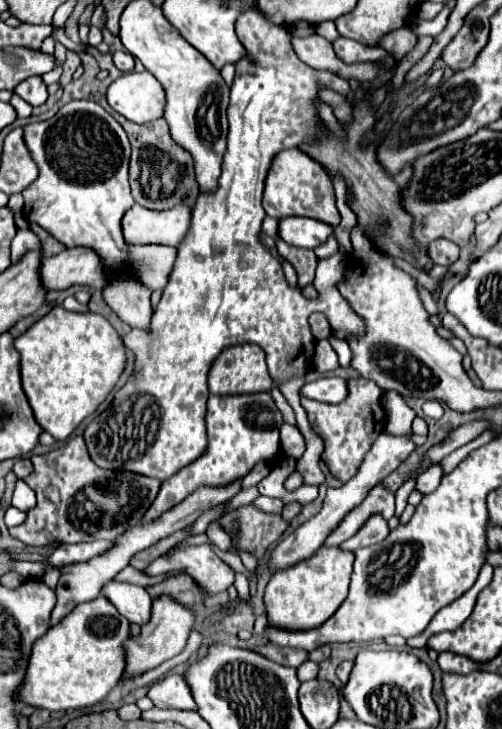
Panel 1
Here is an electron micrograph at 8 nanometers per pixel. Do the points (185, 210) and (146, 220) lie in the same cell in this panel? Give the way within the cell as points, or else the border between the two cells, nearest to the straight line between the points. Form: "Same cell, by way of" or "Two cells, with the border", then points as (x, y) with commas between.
Same cell, by way of (166, 223)

